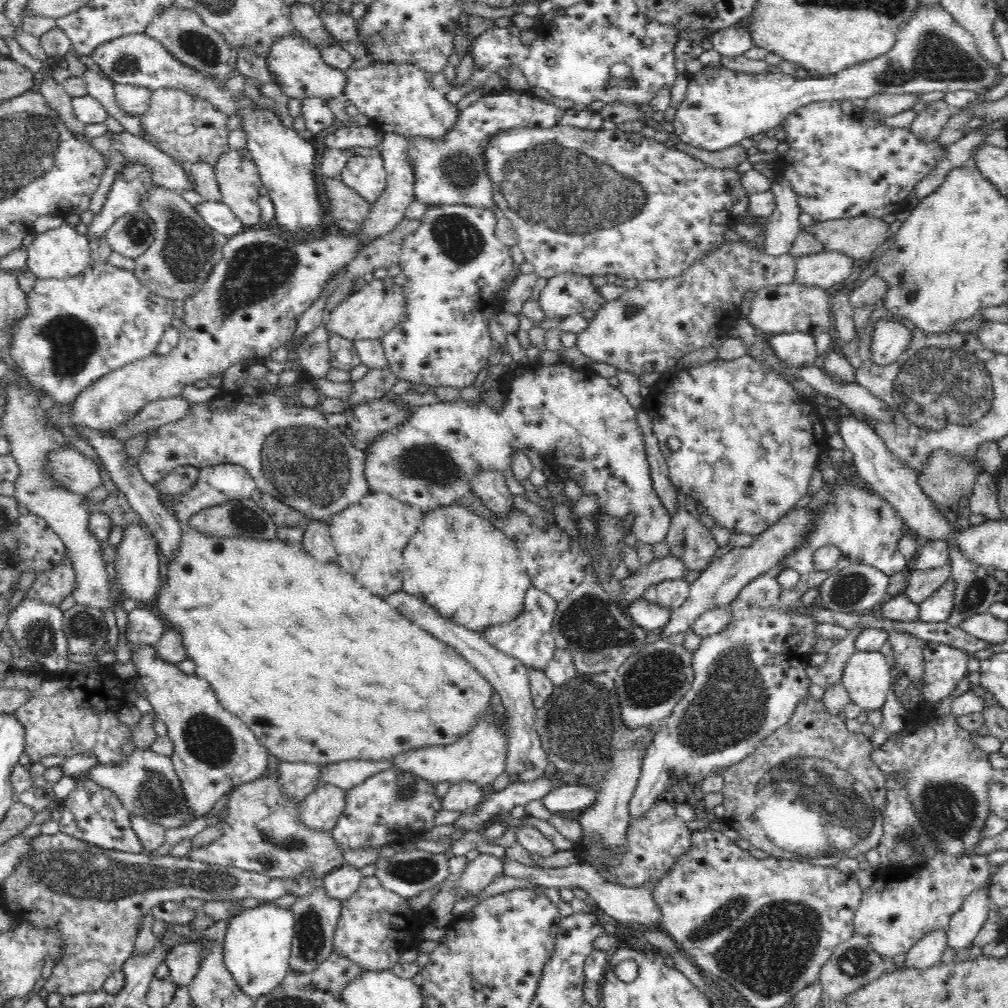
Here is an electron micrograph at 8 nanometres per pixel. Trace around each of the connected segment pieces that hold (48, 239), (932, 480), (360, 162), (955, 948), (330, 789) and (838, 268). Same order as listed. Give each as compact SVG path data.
M67 222L58 228L35 233L33 242L26 247L28 252L26 269L30 269L37 277L69 277L82 273L92 266L89 244L89 238Z
M938 451L931 457L927 470L917 476L917 484L929 500L946 510L958 503L962 497L972 495L975 477L982 472L982 466L974 469L966 459L950 459L942 451Z
M350 155L342 167L340 177L344 184L373 203L385 185L385 166L382 155Z
M986 885L964 900L962 910L952 916L946 933L946 948L950 952L962 952L974 945L987 920Z
M325 782L301 800L300 815L310 827L334 829L346 804L348 789Z
M839 252L807 254L794 260L791 282L804 287L816 287L830 290L832 286L844 282L853 276L853 260Z

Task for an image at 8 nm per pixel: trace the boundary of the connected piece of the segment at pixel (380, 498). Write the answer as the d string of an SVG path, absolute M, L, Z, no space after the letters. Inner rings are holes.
M369 493L358 504L329 516L329 532L336 559L374 596L388 600L394 592L403 590L401 552L410 536L420 528L423 516L424 512L417 507L398 503L388 495Z

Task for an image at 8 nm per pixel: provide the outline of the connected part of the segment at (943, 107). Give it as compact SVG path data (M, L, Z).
M943 100L934 101L919 113L918 118L907 131L920 144L932 144L937 142L944 128L949 124L950 110Z

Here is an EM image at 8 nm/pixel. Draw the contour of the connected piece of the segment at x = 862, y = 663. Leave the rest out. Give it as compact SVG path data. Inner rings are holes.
M854 651L843 664L841 683L861 710L882 709L889 687L887 659L880 653Z

